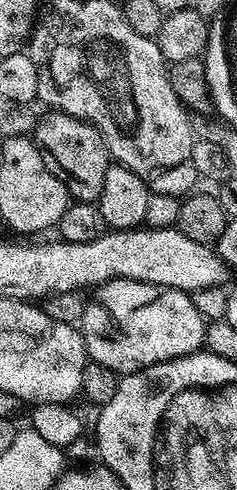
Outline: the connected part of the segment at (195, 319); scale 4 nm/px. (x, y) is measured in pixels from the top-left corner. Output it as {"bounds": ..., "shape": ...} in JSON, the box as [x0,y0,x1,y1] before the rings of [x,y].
{"bounds":[80,278,207,376],"shape":[[[113,278],[110,282],[103,282],[93,294],[94,302],[93,298],[87,301],[86,311],[82,314],[80,323],[82,339],[91,362],[104,364],[104,368],[112,368],[121,376],[143,370],[157,362],[167,362],[176,360],[180,356],[197,354],[203,349],[207,321],[200,316],[200,312],[196,312],[196,304],[192,304],[187,291],[127,278]]]}

